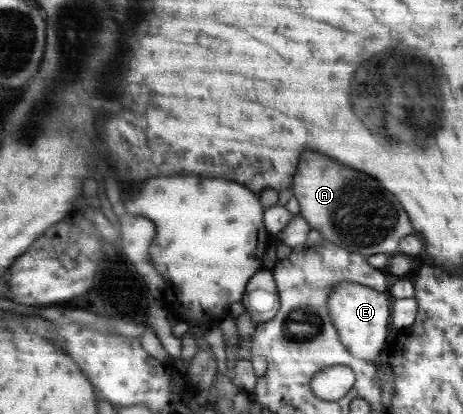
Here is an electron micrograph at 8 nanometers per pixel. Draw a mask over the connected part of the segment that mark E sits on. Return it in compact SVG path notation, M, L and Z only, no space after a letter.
M340 282L331 287L328 300L329 315L336 324L341 343L349 349L353 357L371 361L376 365L381 363L381 354L391 349L396 335L392 324L394 300L389 291L381 293L354 282Z

